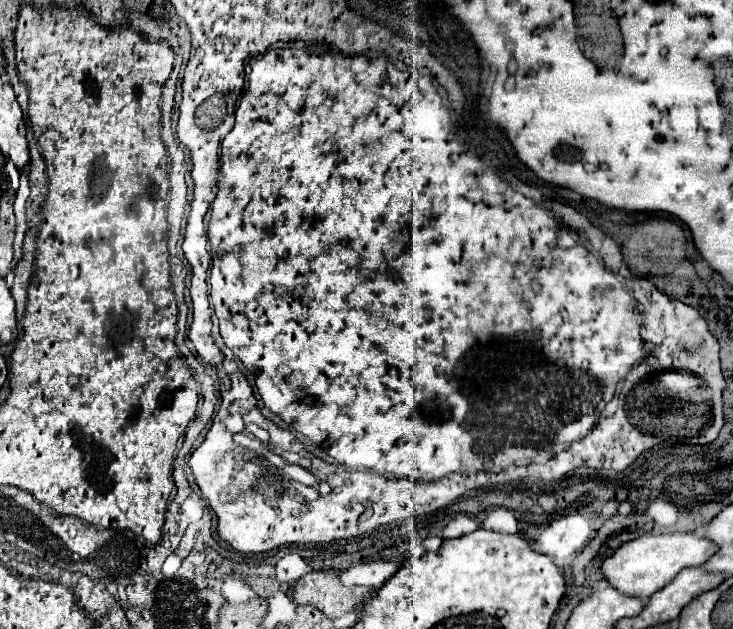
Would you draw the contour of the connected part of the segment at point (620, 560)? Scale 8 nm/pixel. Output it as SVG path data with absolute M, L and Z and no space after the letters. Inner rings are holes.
M673 532L661 536L645 534L619 546L613 552L613 556L603 560L599 570L603 578L619 592L635 598L649 598L653 592L661 590L667 582L671 582L683 568L703 566L713 556L715 550L717 546L711 540L691 532Z

